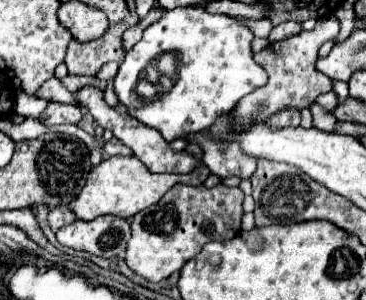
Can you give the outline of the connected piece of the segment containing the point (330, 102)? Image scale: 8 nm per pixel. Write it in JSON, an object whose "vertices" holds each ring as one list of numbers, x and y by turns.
{"vertices":[[333,91,318,96,316,102,320,104,326,111,333,112,334,108,338,105,338,98]]}

